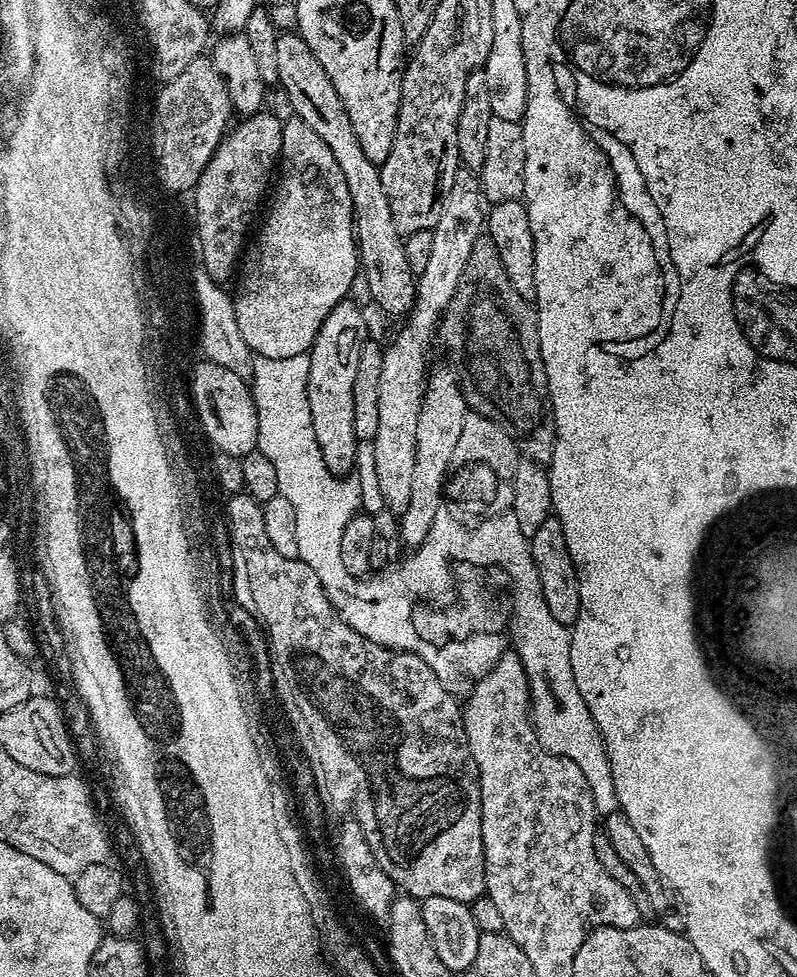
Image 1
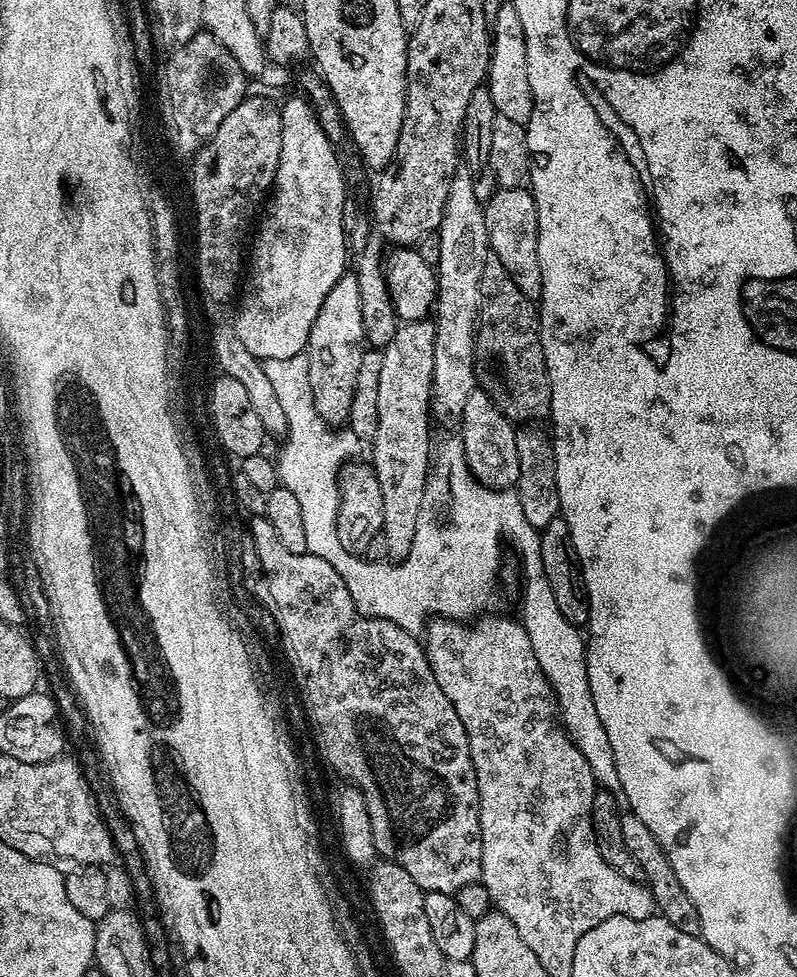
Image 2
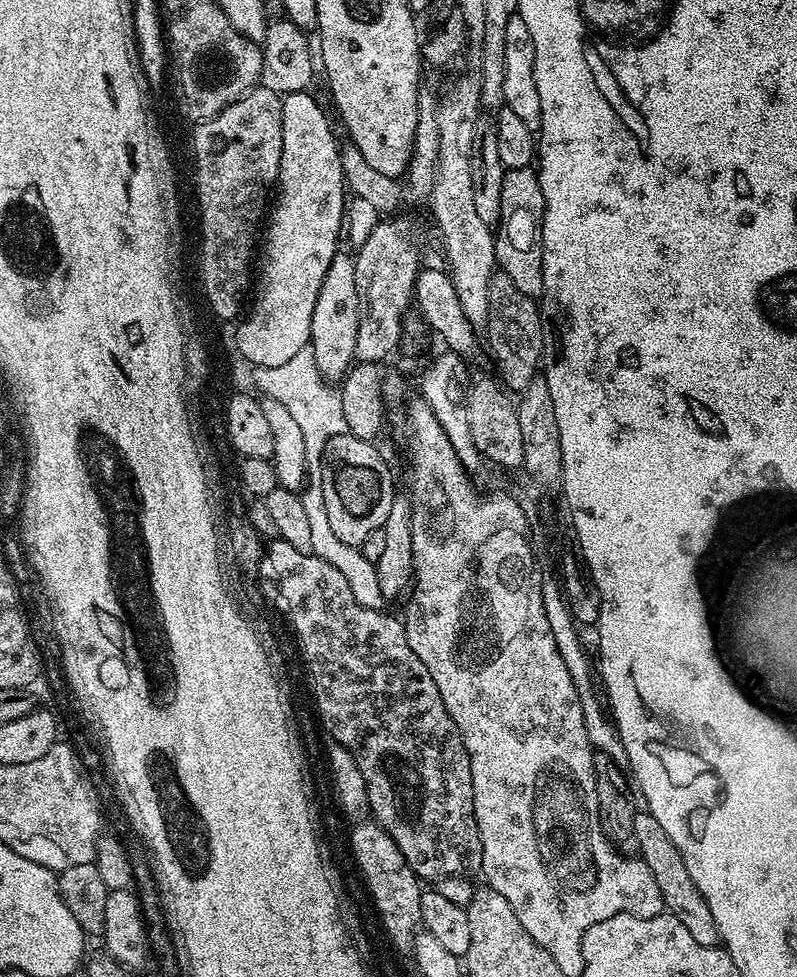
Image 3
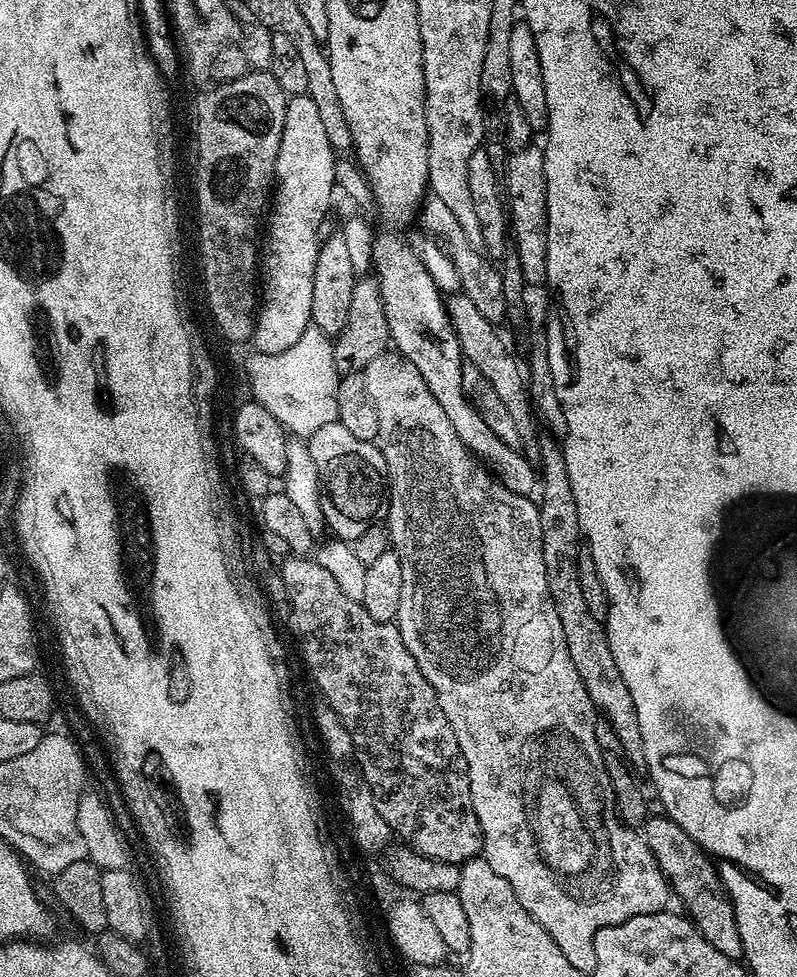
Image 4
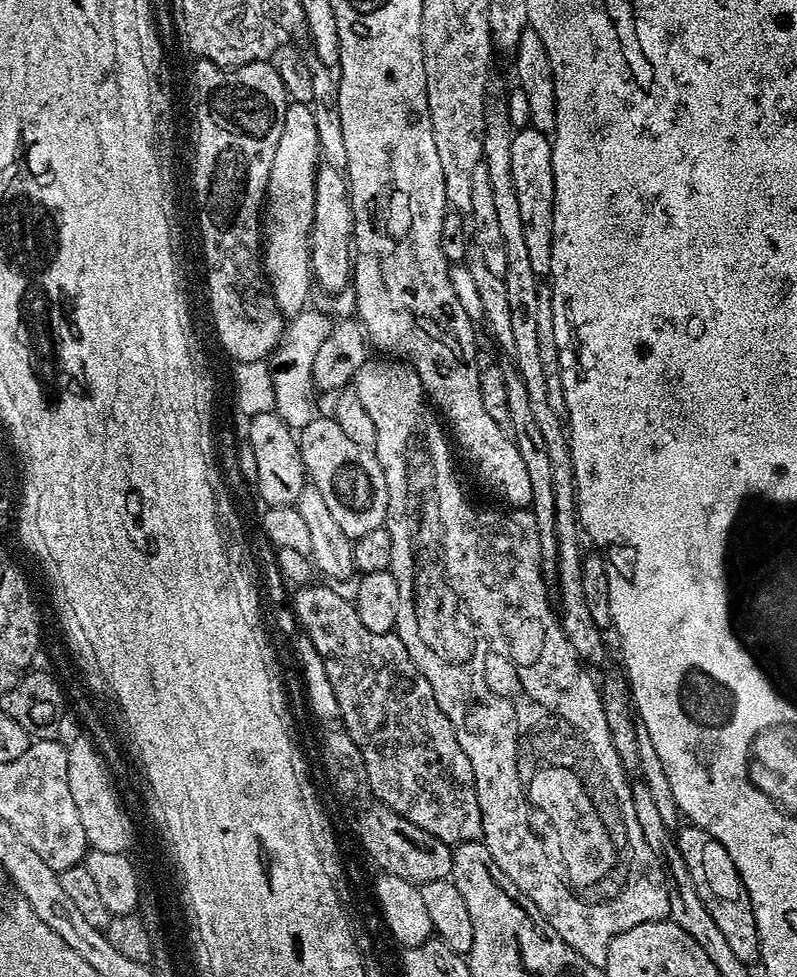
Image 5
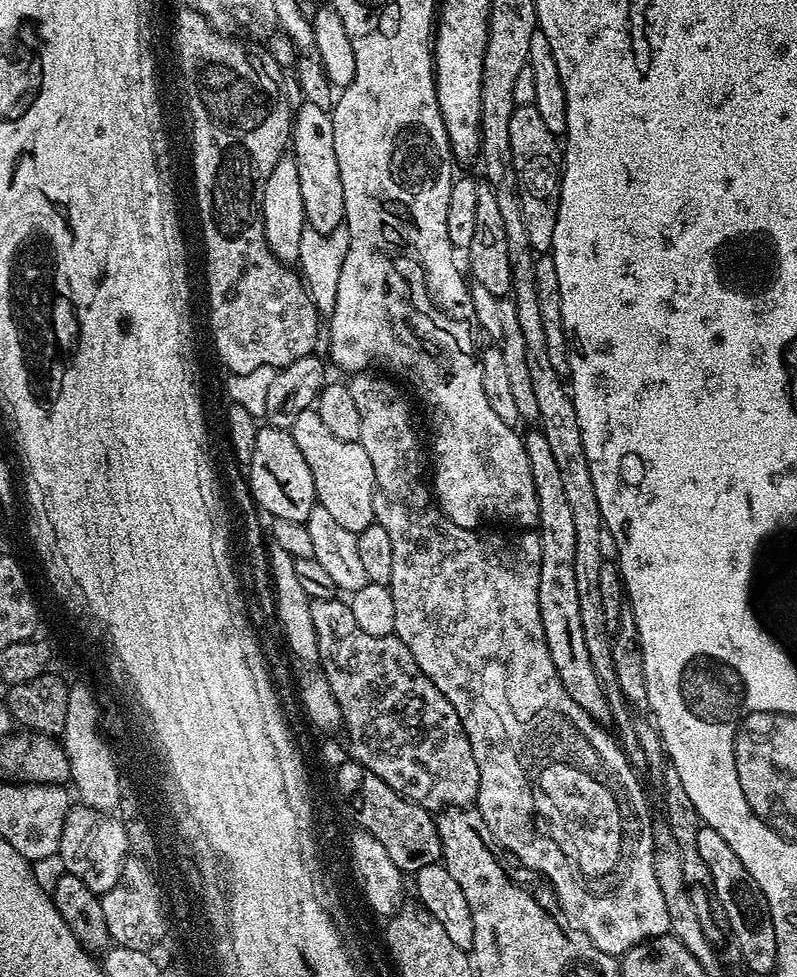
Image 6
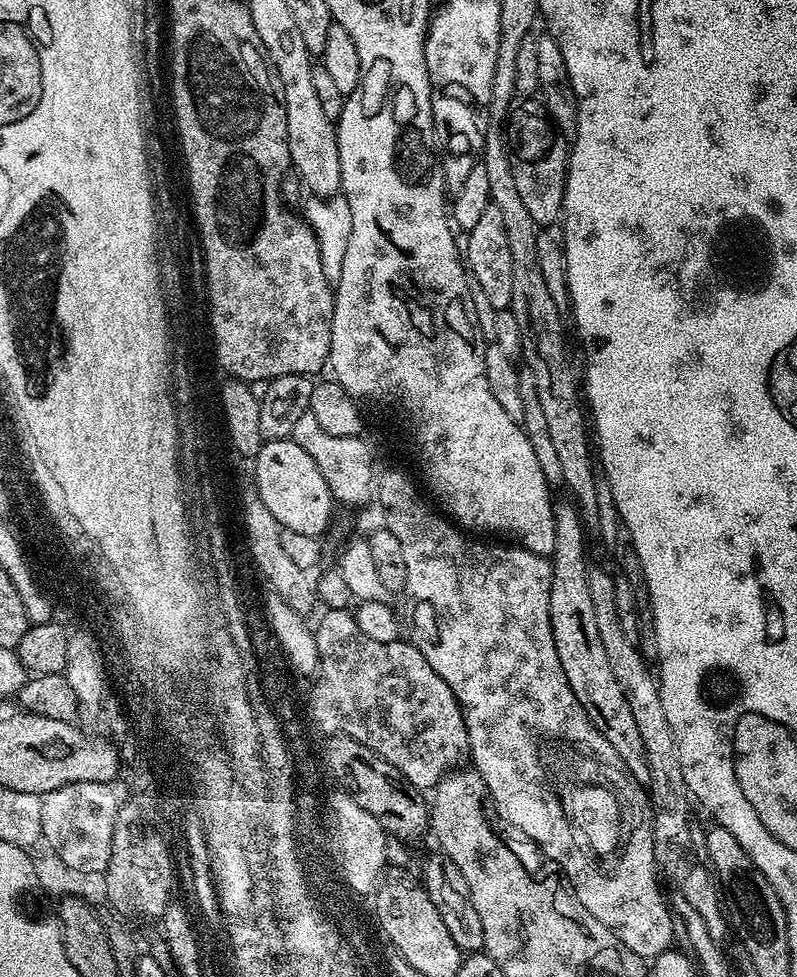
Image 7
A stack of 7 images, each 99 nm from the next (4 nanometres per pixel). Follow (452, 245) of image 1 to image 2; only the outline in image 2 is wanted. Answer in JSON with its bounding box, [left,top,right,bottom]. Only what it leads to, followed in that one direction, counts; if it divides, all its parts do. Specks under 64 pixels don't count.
[370,319,436,562]

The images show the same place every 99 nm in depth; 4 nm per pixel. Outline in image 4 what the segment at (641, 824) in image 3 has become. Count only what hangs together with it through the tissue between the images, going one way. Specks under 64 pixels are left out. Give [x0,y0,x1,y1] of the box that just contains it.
[642,814,744,960]

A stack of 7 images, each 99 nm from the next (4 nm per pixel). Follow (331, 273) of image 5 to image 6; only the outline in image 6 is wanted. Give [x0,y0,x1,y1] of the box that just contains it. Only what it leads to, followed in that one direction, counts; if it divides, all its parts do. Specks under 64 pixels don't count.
[290,100,344,234]

